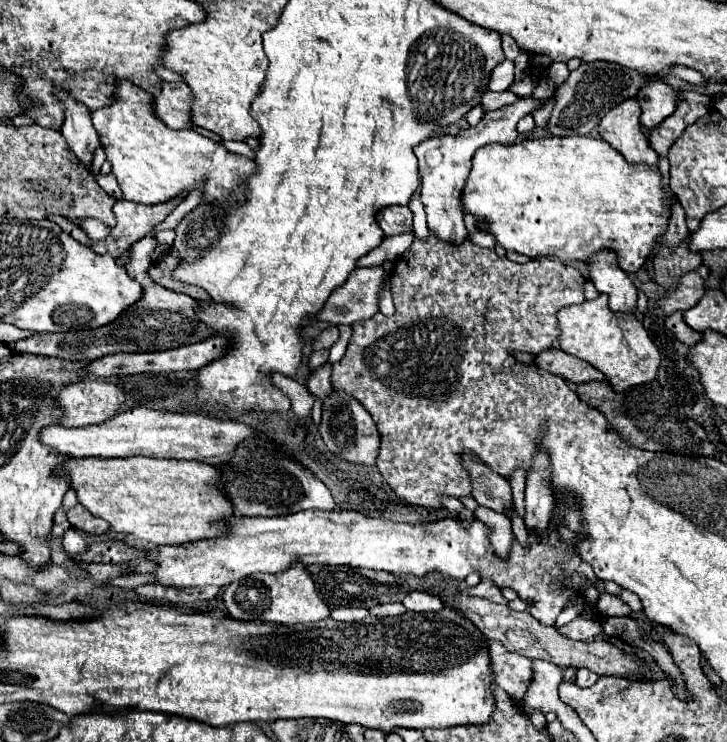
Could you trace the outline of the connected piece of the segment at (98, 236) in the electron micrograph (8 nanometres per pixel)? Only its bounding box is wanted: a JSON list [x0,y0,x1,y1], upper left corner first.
[79,218,110,241]

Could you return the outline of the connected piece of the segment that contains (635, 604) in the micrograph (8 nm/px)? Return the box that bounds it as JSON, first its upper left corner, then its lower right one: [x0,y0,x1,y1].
[618,590,643,612]

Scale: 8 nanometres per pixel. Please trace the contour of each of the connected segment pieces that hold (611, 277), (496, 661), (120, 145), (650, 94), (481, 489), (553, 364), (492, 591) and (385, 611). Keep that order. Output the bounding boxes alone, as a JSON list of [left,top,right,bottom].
[[587,250,637,312],[485,638,531,702],[91,80,255,210],[637,82,677,130],[461,454,511,512],[535,348,605,384],[461,580,507,604],[369,604,403,618]]

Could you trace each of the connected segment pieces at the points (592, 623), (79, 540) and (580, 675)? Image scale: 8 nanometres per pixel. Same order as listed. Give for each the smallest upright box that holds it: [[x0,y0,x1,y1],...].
[[559,618,603,640],[63,528,87,554],[577,668,597,688]]

